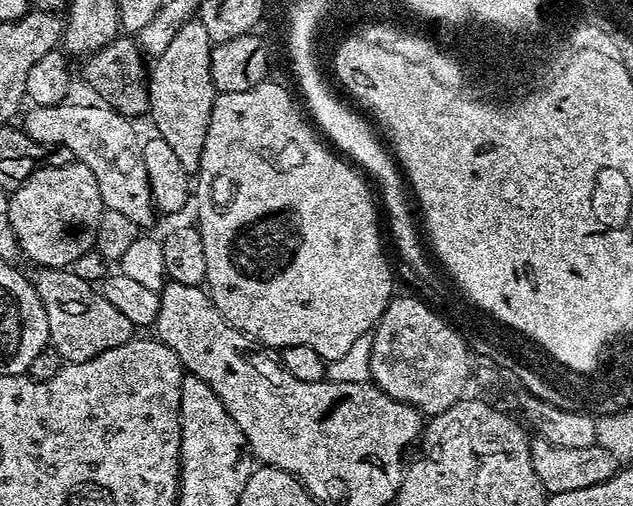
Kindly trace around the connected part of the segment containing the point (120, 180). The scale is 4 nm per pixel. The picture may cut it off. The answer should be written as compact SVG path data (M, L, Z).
M65 101L53 107L33 106L22 123L23 130L38 145L65 147L75 162L84 163L90 173L94 173L98 193L102 193L107 210L122 213L134 221L137 229L148 229L158 218L158 212L152 198L150 177L146 175L146 165L142 161L144 144L132 128L133 120L107 105L95 107L92 103L72 102Z

